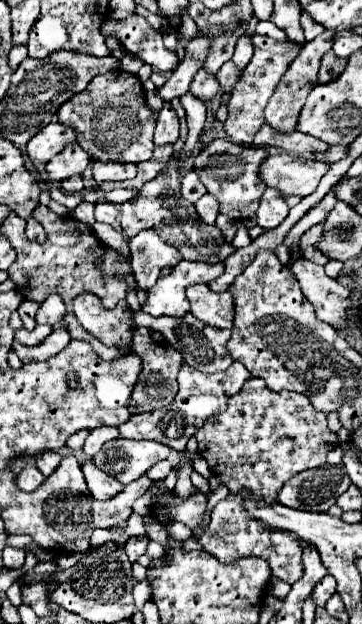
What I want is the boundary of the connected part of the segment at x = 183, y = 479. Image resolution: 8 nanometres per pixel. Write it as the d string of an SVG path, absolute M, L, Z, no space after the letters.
M182 453L182 459L180 459L180 475L178 475L178 483L176 483L176 489L174 493L178 497L192 497L192 493L198 493L198 489L192 485L190 481L190 473L192 473L192 467L190 467L190 459L186 453Z

